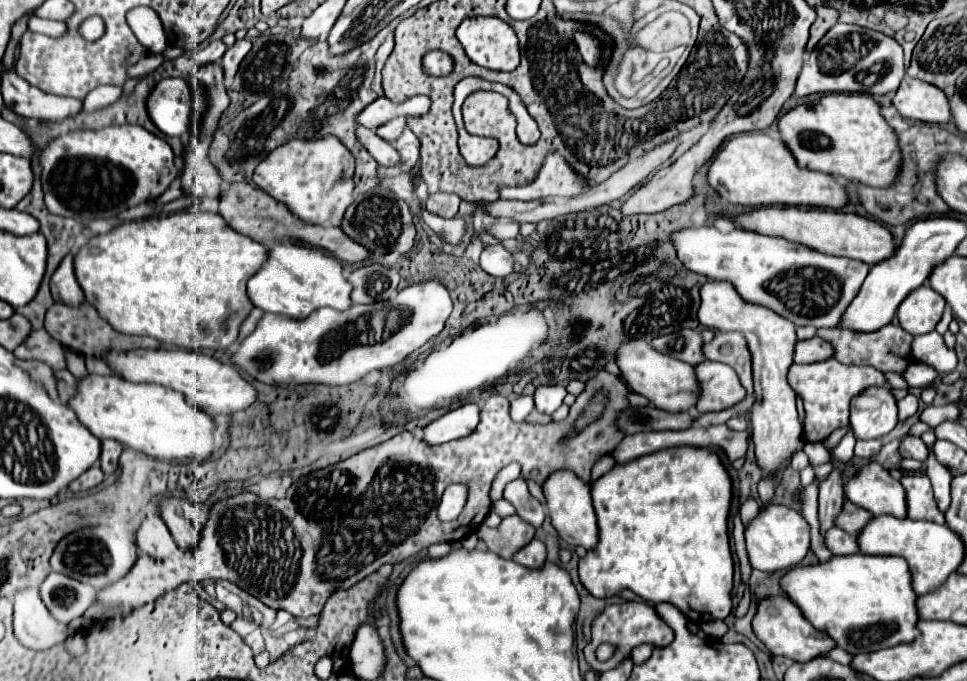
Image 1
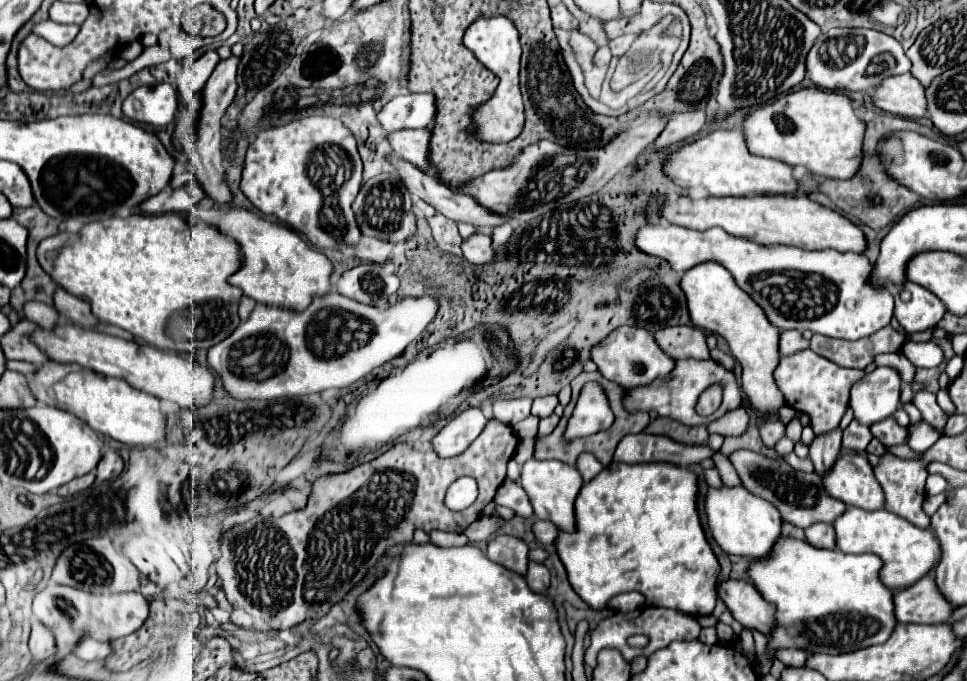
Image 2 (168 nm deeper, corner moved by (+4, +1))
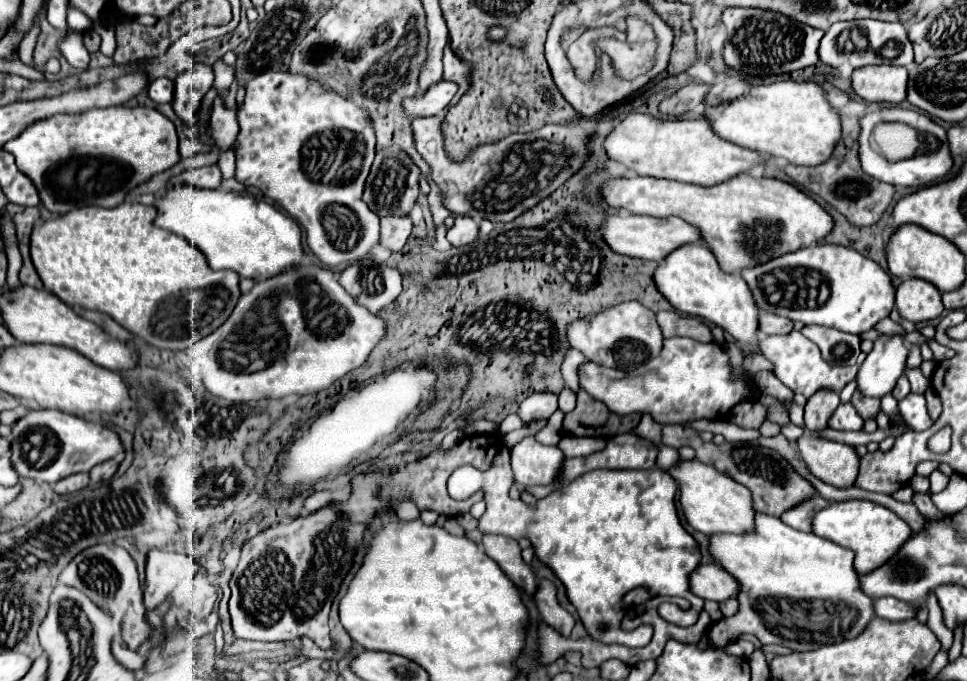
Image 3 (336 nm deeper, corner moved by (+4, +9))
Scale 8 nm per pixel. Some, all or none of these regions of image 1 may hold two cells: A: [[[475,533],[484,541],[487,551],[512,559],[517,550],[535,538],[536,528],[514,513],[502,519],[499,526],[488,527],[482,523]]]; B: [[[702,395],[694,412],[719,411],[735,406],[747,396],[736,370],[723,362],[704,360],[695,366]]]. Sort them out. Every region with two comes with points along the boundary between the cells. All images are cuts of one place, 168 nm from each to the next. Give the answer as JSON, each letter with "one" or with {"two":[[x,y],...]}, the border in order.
{"A":"one","B":"one"}

